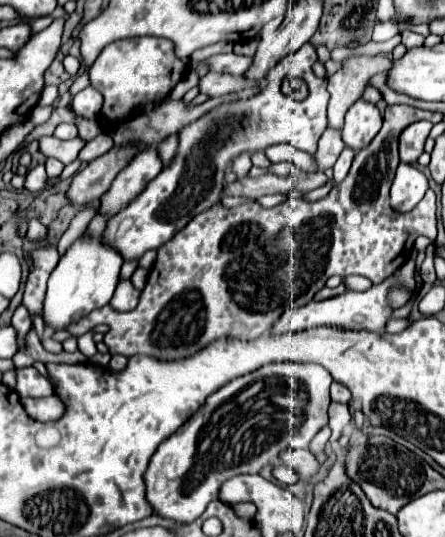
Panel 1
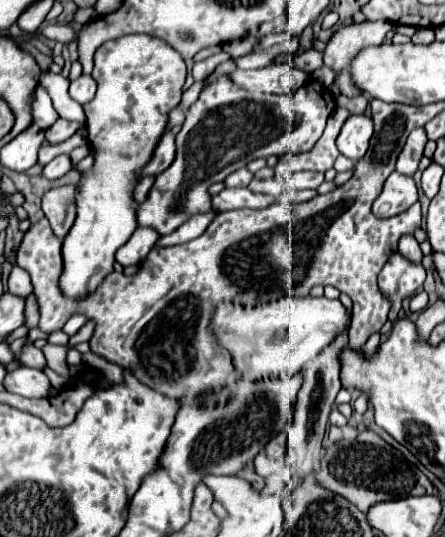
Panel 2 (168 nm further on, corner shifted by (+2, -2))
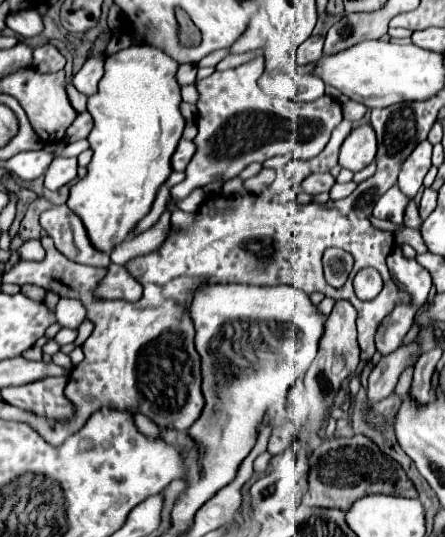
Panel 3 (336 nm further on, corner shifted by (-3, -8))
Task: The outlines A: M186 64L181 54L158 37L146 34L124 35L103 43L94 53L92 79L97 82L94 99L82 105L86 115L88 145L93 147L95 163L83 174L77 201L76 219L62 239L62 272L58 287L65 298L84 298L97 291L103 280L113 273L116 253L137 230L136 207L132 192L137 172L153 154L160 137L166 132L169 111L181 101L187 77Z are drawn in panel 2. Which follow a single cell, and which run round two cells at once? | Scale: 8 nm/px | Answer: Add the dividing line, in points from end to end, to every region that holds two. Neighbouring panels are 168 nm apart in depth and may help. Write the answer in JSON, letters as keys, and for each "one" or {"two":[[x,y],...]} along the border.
{"A":"one"}

